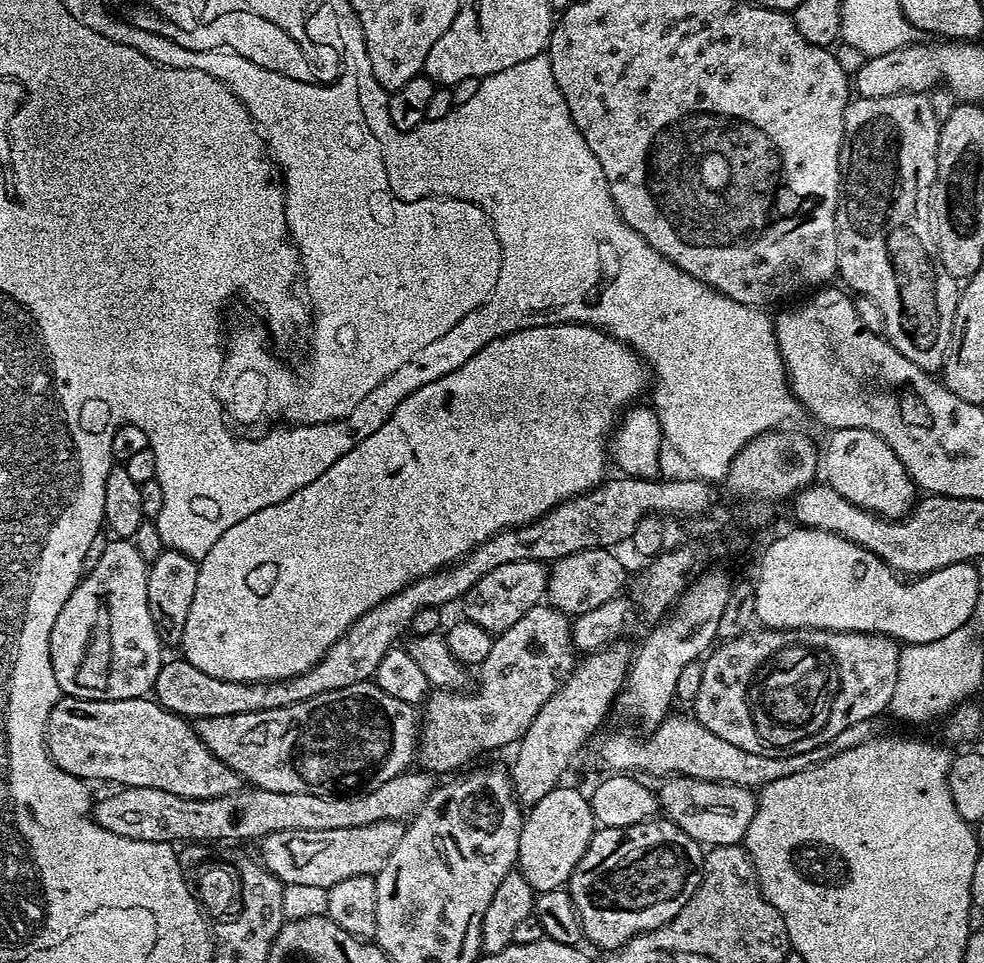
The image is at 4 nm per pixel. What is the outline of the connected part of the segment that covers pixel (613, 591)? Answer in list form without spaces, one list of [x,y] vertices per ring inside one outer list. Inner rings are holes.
[[[591,548],[555,561],[548,573],[546,593],[552,607],[575,618],[621,595],[625,591],[624,564],[615,556],[616,554],[615,551],[606,548]]]

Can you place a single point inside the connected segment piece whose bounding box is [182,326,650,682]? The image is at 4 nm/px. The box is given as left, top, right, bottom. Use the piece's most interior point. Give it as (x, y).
(525, 424)

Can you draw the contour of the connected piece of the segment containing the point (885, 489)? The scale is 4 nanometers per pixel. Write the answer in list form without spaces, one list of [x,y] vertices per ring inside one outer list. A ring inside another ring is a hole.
[[[838,428],[829,436],[832,437],[828,449],[822,452],[822,476],[842,498],[886,520],[899,520],[912,511],[918,500],[918,489],[898,454],[890,450],[882,437],[857,428]]]

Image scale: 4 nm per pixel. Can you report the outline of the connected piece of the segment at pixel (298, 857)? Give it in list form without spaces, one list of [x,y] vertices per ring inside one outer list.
[[[398,820],[370,822],[368,826],[349,826],[346,830],[282,830],[272,832],[259,841],[259,863],[280,881],[281,885],[318,886],[322,889],[332,888],[336,883],[358,875],[375,877],[377,872],[386,866],[386,858],[394,854],[394,846],[402,842],[405,825]]]

